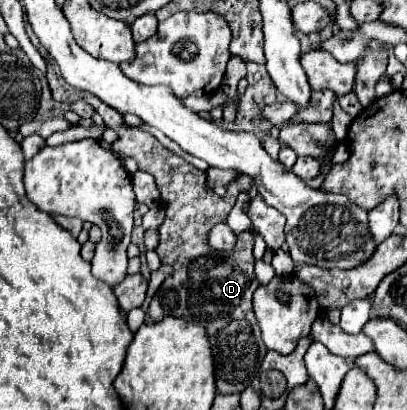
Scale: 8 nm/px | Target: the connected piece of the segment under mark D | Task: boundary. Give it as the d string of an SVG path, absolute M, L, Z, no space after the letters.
M26 24L26 32L32 40L32 44L38 48L42 58L46 60L46 78L52 90L54 100L58 102L76 102L86 100L96 108L96 112L104 118L106 126L116 130L118 138L110 144L112 154L122 158L134 158L138 162L138 170L144 170L156 178L156 184L162 192L162 208L166 208L166 220L160 226L160 244L156 248L156 254L160 256L162 264L170 264L174 268L174 274L162 282L158 292L154 294L148 316L154 322L164 320L166 316L178 316L194 324L202 324L208 334L208 342L212 348L214 358L214 378L216 378L216 392L218 394L240 394L244 392L254 374L258 374L258 366L262 364L262 358L266 356L268 348L264 346L260 338L260 328L256 324L254 312L252 312L252 294L258 288L256 276L254 276L254 234L250 230L238 234L236 248L230 254L222 254L212 250L206 244L206 236L210 228L218 222L224 222L236 202L236 196L242 190L250 188L250 176L236 178L228 190L226 196L216 196L214 190L206 188L206 172L198 170L196 166L188 164L184 158L176 156L168 148L164 148L150 132L144 132L140 128L132 128L124 122L124 116L106 106L100 98L76 90L68 86L56 66L56 62L46 54L46 50L40 46L38 38L32 34L30 26Z

